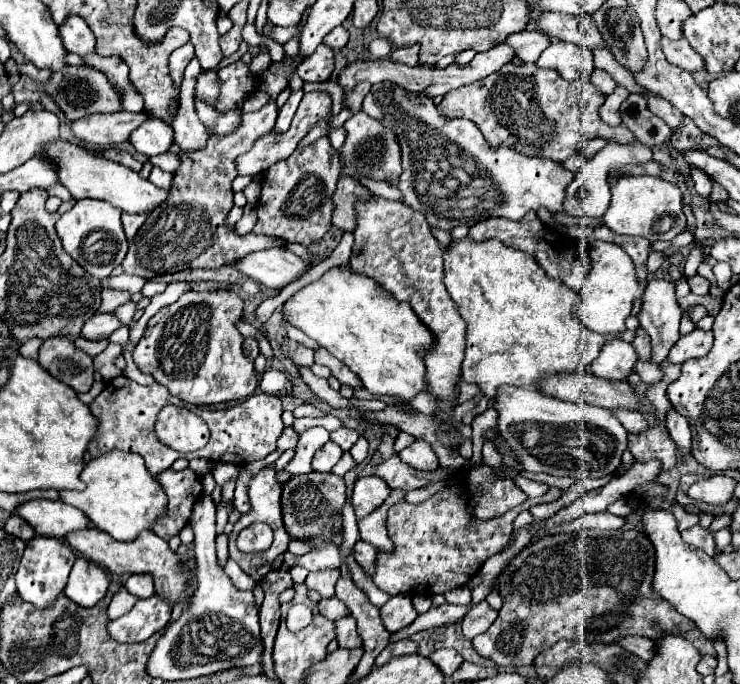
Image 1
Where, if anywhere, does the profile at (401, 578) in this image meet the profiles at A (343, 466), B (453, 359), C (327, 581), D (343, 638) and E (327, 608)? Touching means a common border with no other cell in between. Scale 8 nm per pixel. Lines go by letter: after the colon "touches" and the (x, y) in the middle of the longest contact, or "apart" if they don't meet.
A: apart
B: apart
C: apart
D: apart
E: apart

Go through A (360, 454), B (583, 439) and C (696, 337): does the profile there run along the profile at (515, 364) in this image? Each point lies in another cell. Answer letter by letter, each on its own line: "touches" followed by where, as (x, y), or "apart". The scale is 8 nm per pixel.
A: apart
B: touches (511, 384)
C: apart

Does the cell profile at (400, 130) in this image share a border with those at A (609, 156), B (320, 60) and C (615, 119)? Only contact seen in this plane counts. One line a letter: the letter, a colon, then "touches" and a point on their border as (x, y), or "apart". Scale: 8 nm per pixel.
A: touches (565, 195)
B: apart
C: apart

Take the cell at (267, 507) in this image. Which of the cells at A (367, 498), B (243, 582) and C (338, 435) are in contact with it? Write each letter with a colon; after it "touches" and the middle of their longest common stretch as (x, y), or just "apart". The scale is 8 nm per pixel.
A: apart
B: touches (242, 569)
C: apart

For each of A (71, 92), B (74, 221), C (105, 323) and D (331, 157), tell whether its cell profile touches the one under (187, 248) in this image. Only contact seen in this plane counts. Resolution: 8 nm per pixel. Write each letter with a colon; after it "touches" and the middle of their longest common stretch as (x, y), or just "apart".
A: apart
B: touches (126, 253)
C: apart
D: touches (270, 235)

